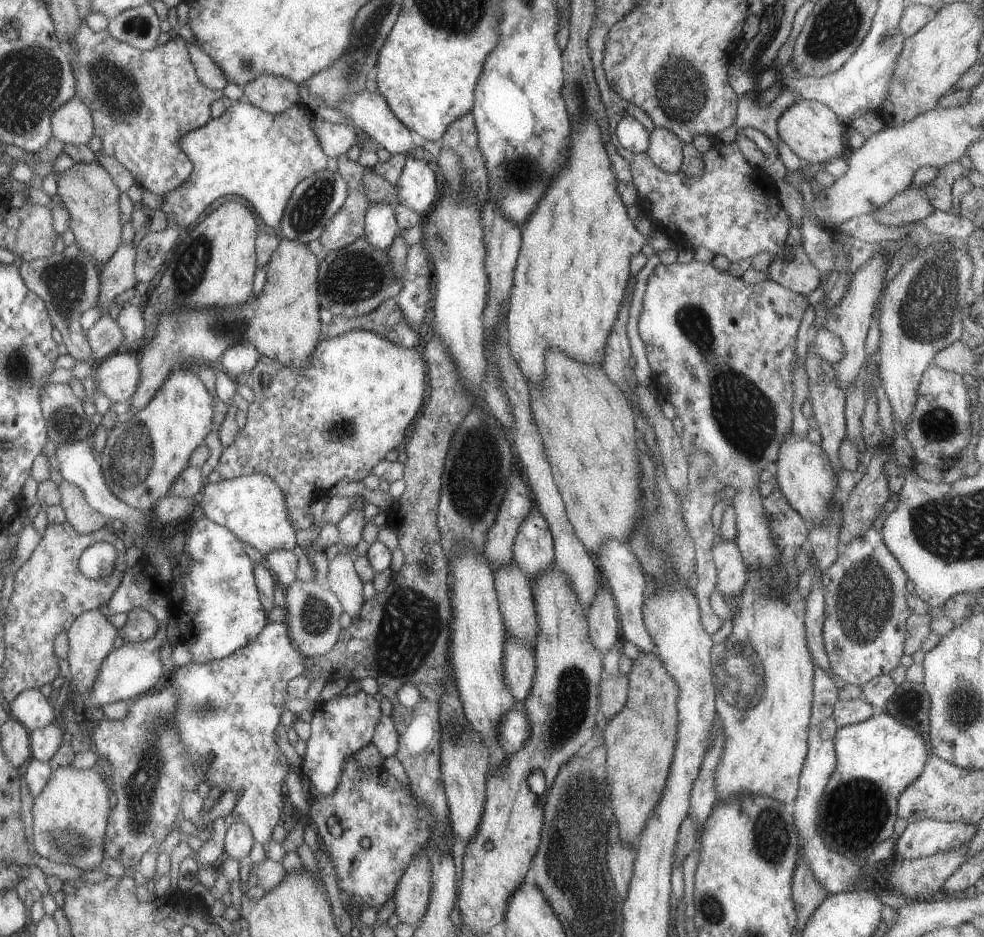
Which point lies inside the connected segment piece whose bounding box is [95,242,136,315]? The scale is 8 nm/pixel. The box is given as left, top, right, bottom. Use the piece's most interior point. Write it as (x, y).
(115, 276)

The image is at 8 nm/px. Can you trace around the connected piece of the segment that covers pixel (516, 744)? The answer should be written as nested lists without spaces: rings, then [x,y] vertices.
[[[509,710],[501,716],[501,722],[497,726],[499,746],[503,748],[505,754],[513,754],[527,742],[529,732],[531,732],[531,726],[525,714],[522,711]]]

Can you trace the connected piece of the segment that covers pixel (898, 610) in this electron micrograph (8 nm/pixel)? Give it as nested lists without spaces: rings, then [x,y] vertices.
[[[867,528],[861,536],[853,538],[849,544],[836,546],[837,558],[821,576],[825,616],[821,626],[822,639],[832,676],[839,676],[846,684],[860,687],[872,678],[888,675],[899,658],[903,656],[903,644],[907,617],[912,613],[907,607],[907,576],[899,562],[883,542],[880,532]]]

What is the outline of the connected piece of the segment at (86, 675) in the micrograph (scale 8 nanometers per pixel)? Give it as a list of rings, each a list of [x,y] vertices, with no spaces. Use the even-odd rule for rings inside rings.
[[[93,608],[87,612],[82,612],[76,616],[71,626],[66,630],[68,642],[68,661],[71,676],[71,686],[77,694],[85,696],[95,680],[101,660],[109,654],[109,650],[114,650],[113,640],[116,637],[116,629],[99,609]]]

